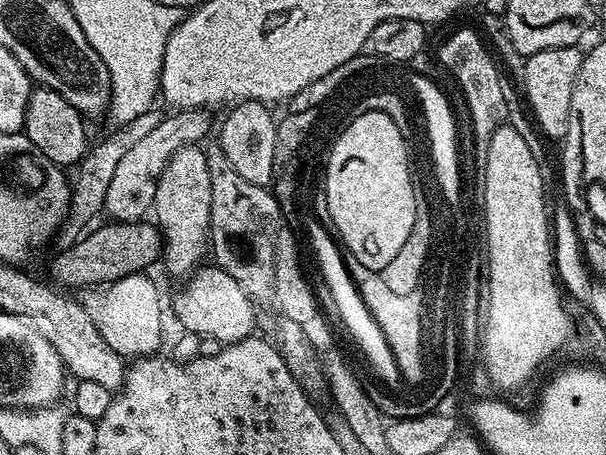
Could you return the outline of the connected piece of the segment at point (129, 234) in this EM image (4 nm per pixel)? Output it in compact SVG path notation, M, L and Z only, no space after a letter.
M112 220L107 224L109 226L100 226L97 230L95 227L81 243L74 245L68 251L59 251L56 254L57 258L52 264L52 274L61 287L96 288L131 274L147 271L149 269L147 266L154 265L156 261L157 265L161 261L164 239L159 226L148 220L139 222Z

